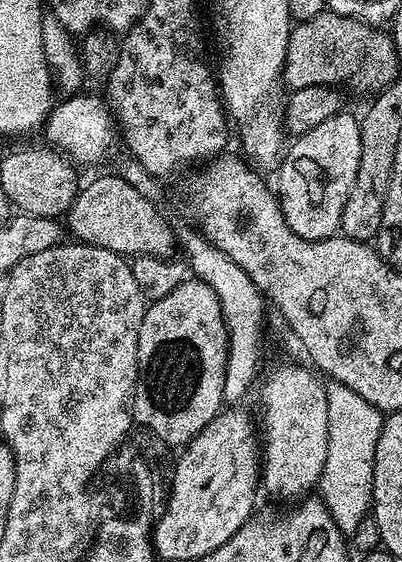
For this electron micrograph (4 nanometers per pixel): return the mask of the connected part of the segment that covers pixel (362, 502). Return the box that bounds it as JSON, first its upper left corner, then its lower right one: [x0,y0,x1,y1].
[317,382,385,537]

